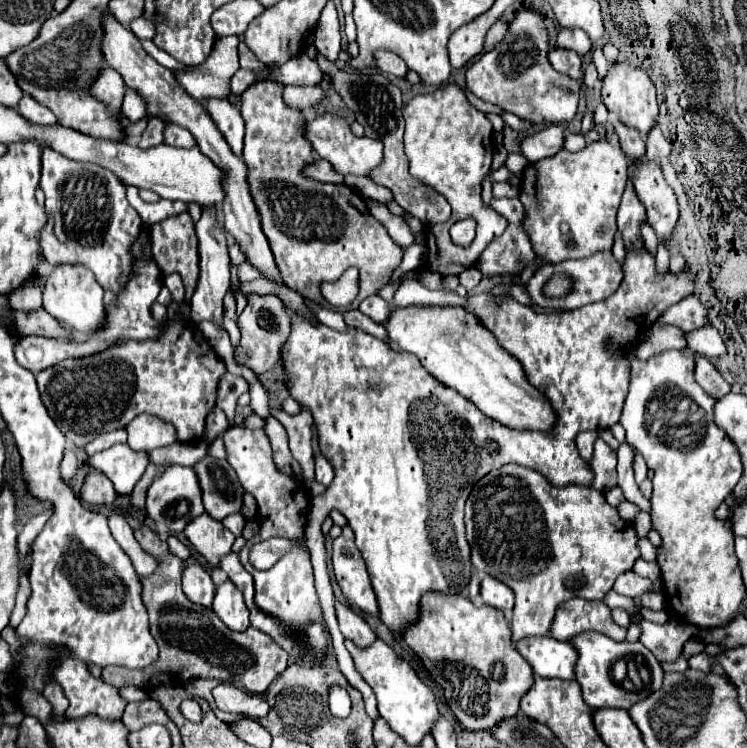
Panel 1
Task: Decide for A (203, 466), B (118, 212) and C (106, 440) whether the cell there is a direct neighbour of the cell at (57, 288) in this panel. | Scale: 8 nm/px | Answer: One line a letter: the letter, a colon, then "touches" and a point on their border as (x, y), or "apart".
A: apart
B: touches (87, 269)
C: apart

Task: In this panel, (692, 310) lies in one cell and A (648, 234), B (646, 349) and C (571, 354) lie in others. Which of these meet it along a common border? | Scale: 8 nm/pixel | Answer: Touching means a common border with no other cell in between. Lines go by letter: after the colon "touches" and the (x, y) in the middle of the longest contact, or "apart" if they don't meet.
A: apart
B: touches (671, 325)
C: touches (672, 305)

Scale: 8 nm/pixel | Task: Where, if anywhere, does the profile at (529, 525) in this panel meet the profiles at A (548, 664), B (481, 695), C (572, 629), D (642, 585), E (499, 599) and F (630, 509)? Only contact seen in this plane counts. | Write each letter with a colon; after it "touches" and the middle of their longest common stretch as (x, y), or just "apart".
A: touches (532, 636)
B: touches (511, 634)
C: touches (554, 617)
D: touches (619, 576)
E: touches (500, 581)
F: touches (621, 517)

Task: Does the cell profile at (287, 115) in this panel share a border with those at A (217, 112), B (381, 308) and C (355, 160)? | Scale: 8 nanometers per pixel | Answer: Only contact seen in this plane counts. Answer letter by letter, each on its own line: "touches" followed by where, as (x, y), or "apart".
A: touches (244, 130)
B: touches (367, 297)
C: touches (308, 138)

